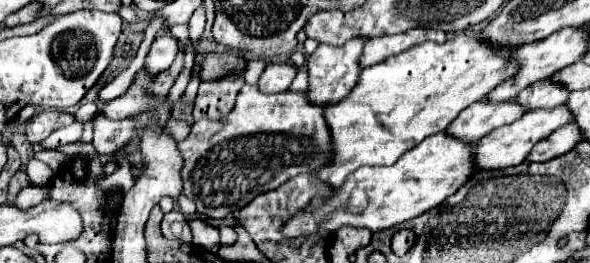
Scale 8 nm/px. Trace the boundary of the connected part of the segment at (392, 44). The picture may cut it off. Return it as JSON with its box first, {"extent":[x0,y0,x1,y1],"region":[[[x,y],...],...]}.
{"extent":[360,29,446,67],"region":[[[410,29],[400,35],[384,35],[384,37],[374,37],[368,39],[360,57],[360,67],[370,67],[380,61],[386,61],[392,55],[398,55],[422,41],[434,41],[434,43],[444,43],[446,33],[444,31],[432,31],[432,29]]]}

